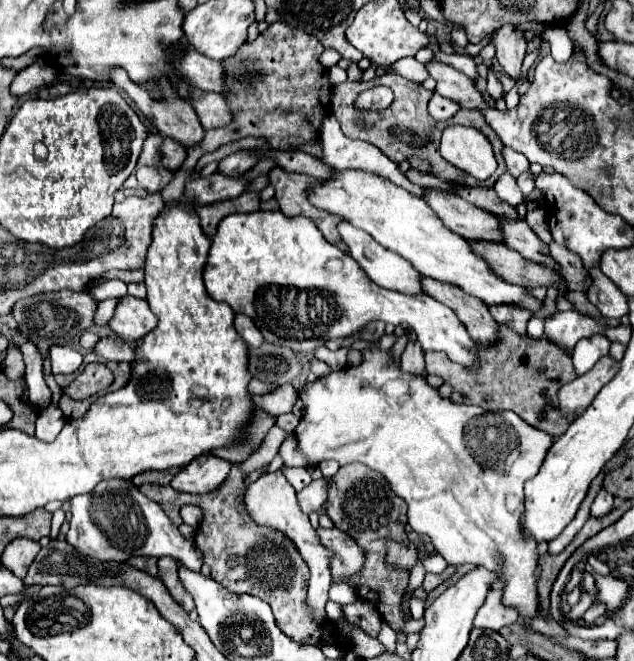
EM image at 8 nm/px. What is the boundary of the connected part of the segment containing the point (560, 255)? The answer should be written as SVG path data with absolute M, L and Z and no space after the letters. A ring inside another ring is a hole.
M551 242L551 256L553 256L559 264L563 264L563 274L565 274L565 280L567 280L567 284L569 284L571 290L577 290L577 292L587 292L587 290L589 290L593 278L591 278L591 274L585 270L581 258L579 258L575 252L571 252L569 248L565 250L565 248L563 248L561 244L557 244L557 242Z

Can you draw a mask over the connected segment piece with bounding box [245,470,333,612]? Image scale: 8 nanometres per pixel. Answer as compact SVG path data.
M281 470L269 472L269 474L263 474L259 480L255 480L247 488L245 504L247 504L247 512L251 514L251 518L255 518L255 522L259 522L261 526L271 526L275 530L281 530L283 534L287 534L295 542L295 546L299 548L303 560L307 562L307 566L311 570L309 592L307 592L309 606L313 610L317 610L317 612L323 612L325 602L329 600L327 592L329 592L329 586L331 586L331 558L333 558L333 552L327 550L321 544L319 534L315 532L315 528L309 522L309 516L301 512L301 508L297 504L297 498L295 498L295 490L287 482L287 478L283 476L283 472Z

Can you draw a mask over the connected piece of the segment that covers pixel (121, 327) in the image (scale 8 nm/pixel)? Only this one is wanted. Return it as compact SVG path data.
M125 296L115 308L113 318L109 320L111 330L115 330L123 340L137 342L147 336L157 326L157 316L149 310L145 300Z

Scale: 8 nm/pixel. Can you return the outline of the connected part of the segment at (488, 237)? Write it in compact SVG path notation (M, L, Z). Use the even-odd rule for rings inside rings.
M431 190L431 198L425 198L427 204L435 210L435 214L441 218L441 222L461 234L467 240L485 240L485 242L503 242L503 230L501 222L491 214L485 212L469 202L465 202L461 196L445 194L439 190Z

